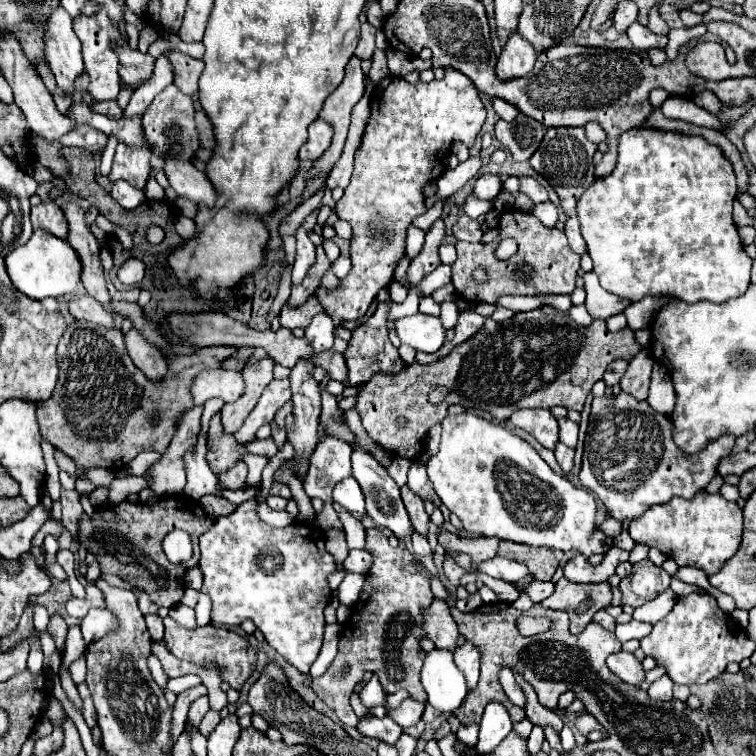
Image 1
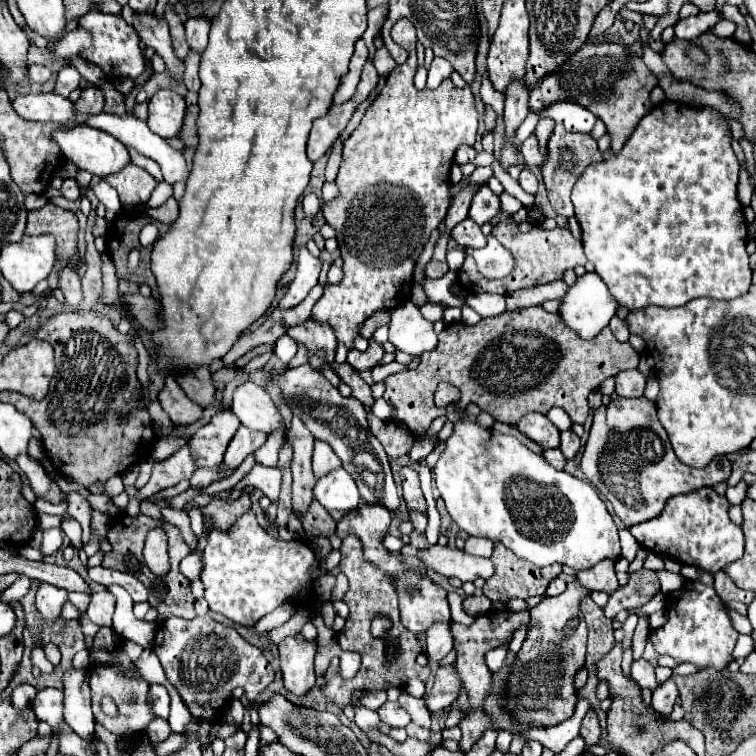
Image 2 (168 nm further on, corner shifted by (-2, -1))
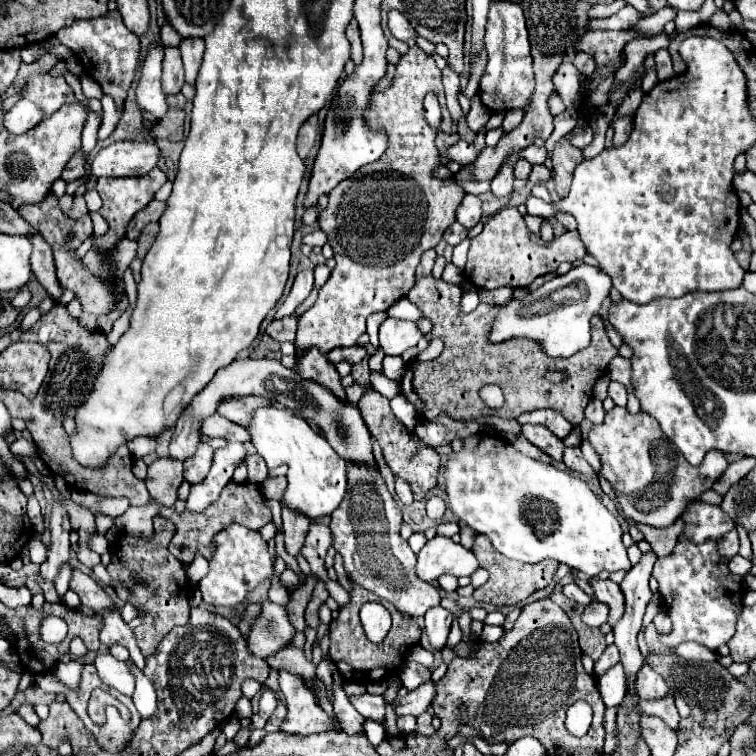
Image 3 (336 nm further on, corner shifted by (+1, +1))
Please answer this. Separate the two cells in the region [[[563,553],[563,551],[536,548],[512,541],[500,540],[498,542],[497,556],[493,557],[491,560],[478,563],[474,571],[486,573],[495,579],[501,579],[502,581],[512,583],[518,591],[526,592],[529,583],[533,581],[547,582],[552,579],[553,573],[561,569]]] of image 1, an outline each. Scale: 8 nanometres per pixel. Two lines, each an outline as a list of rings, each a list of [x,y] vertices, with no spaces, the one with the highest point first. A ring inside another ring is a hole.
[[[500,540],[497,556],[518,561],[527,568],[527,576],[518,583],[513,583],[518,591],[526,592],[529,583],[533,581],[547,582],[552,579],[553,573],[561,569],[563,553],[563,551]]]
[[[493,557],[488,561],[478,563],[474,571],[486,573],[495,579],[501,579],[508,583],[518,583],[527,576],[527,568],[518,561],[506,559],[503,557]]]

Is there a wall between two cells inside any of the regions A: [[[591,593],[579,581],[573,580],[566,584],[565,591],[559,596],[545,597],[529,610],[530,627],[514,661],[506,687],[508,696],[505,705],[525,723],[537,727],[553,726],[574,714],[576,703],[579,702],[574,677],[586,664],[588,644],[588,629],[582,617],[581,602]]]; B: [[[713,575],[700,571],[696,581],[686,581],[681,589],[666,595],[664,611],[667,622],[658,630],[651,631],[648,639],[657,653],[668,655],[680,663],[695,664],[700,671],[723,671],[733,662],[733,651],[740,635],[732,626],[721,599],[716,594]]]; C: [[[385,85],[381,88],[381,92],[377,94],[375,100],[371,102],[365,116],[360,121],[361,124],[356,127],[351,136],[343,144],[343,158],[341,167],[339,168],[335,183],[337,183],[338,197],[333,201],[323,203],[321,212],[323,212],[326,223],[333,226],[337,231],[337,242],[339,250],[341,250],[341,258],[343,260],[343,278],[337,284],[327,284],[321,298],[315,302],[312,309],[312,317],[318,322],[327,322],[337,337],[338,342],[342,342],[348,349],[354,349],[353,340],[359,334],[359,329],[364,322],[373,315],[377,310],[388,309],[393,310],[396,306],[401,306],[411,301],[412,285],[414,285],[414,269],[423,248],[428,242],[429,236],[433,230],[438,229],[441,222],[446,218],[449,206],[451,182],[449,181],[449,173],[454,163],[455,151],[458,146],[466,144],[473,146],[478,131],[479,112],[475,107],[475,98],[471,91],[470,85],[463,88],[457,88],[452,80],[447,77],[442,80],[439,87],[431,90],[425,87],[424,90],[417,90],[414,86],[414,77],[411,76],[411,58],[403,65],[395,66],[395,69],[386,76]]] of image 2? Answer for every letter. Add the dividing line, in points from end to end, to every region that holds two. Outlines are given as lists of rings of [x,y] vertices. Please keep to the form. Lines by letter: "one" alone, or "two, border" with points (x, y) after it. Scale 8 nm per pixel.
A: one
B: one
C: one

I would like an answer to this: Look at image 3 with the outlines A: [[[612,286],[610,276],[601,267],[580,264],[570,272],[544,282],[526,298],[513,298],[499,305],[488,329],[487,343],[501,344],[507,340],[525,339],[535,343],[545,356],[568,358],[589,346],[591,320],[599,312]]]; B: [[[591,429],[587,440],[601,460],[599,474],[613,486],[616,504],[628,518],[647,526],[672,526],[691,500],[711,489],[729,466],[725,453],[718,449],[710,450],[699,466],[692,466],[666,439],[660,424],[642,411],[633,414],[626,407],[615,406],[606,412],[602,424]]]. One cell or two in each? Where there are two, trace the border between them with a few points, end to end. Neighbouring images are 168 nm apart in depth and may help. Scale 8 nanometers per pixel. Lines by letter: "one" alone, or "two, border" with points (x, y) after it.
A: one
B: one

